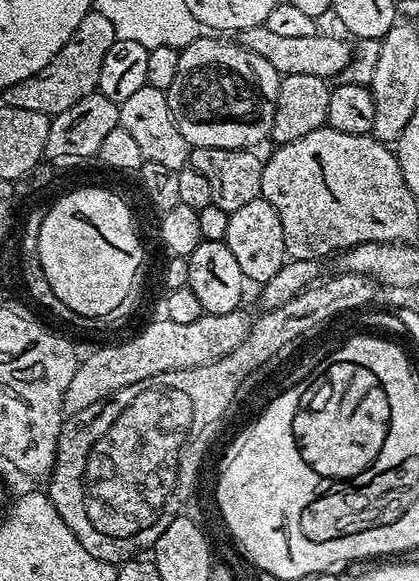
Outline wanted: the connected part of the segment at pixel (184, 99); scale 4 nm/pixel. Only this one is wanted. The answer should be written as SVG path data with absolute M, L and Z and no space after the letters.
M202 34L180 53L179 71L167 95L179 134L190 146L253 150L270 139L282 75L267 58L213 34Z

